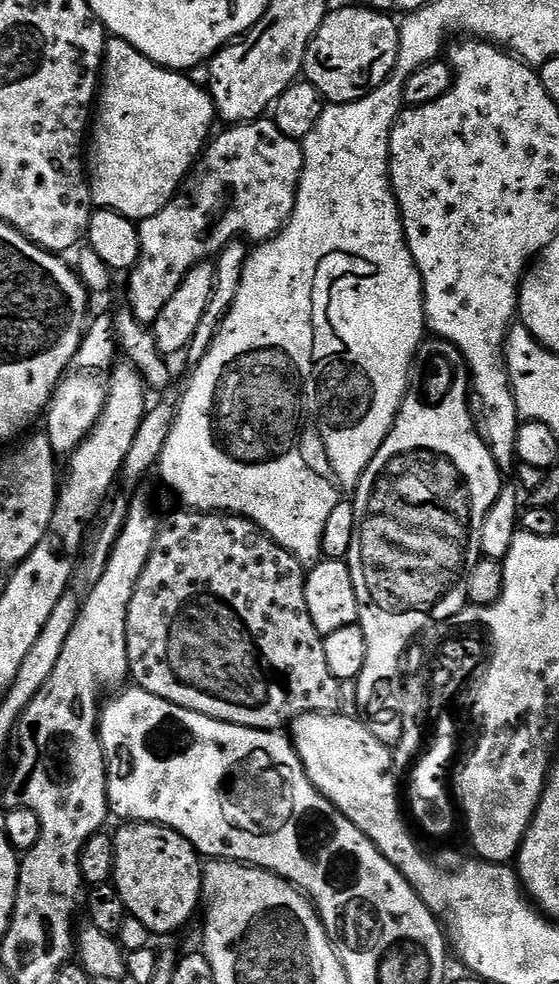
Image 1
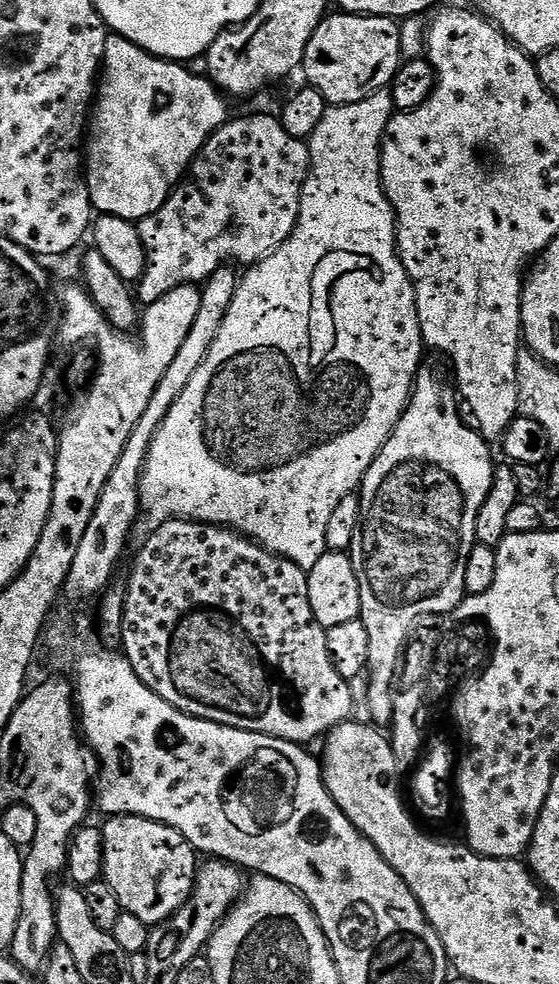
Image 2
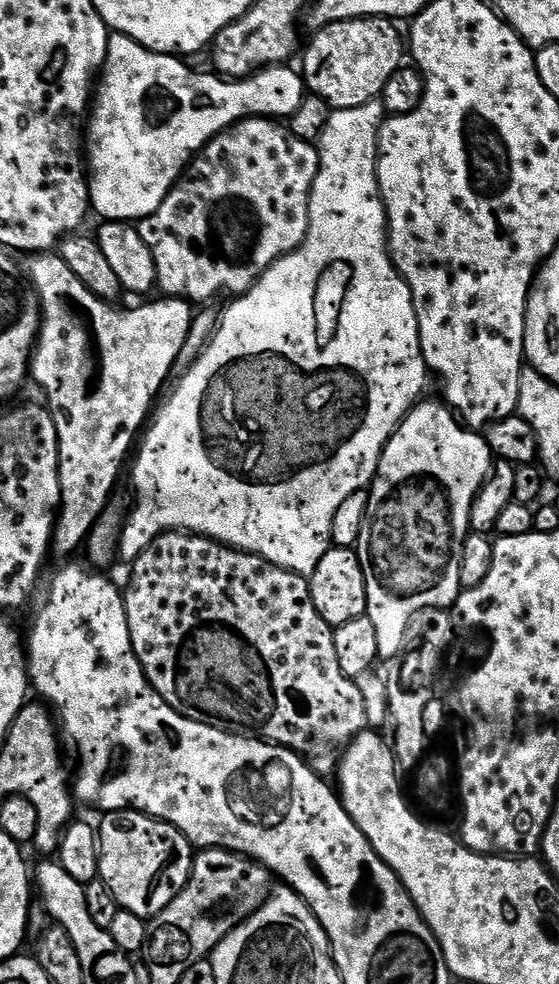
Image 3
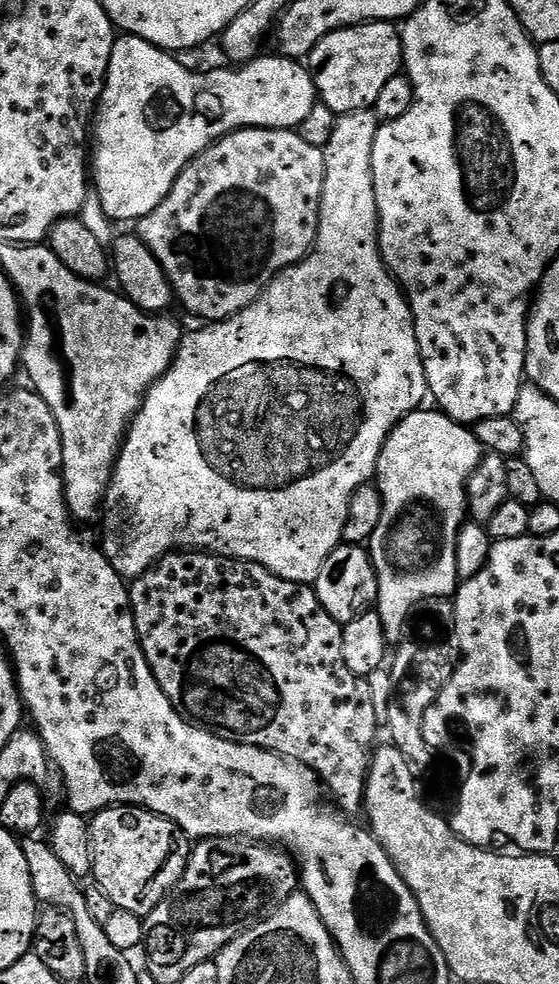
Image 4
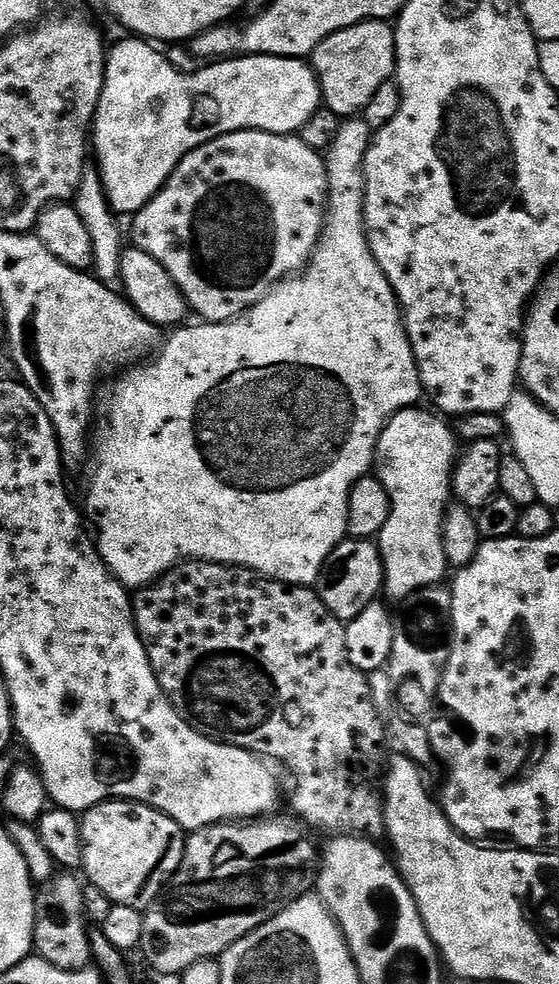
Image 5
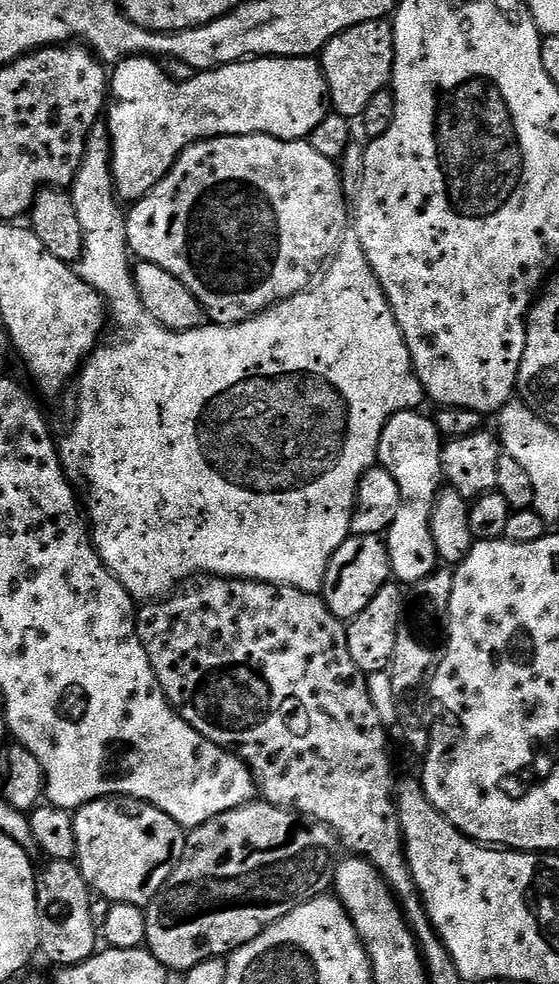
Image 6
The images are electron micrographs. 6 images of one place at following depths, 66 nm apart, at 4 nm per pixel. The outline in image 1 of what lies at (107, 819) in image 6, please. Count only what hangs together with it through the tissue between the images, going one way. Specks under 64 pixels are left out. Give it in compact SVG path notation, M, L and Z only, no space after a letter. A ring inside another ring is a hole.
M128 822L117 832L114 832L114 870L112 871L112 880L116 885L118 894L122 894L122 902L128 907L128 915L138 918L138 922L142 922L142 926L146 926L148 931L153 934L159 932L176 932L192 915L196 912L196 907L201 907L202 893L204 892L204 873L202 871L202 857L189 840L182 838L182 834L178 834L172 828L165 828L162 824L146 824L143 822Z

